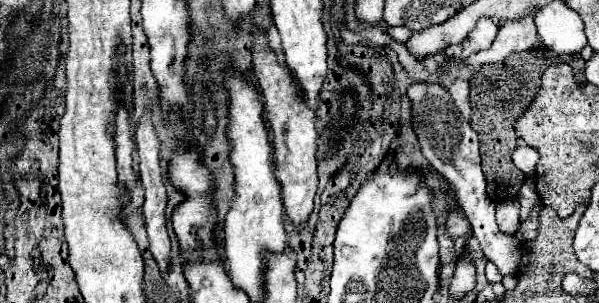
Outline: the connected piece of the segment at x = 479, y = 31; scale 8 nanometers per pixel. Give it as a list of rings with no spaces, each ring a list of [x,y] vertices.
[[[480,18],[478,24],[476,24],[476,28],[460,44],[454,44],[454,46],[446,48],[446,56],[466,58],[472,52],[486,50],[494,42],[498,30],[500,30],[500,26],[498,26],[498,22],[494,18]]]

